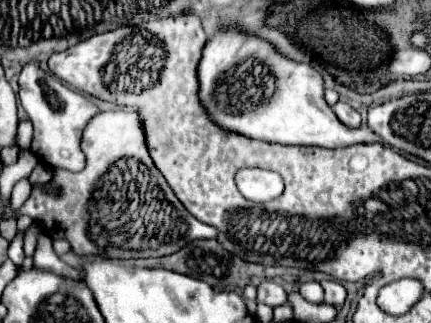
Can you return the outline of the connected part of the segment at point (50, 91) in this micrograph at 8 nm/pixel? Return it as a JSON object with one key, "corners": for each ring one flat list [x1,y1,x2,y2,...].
{"corners":[[26,63,20,73,20,103,34,125,34,139,30,151,40,157,48,167,62,167,78,171,84,167,84,153,80,149,80,137,86,123,100,111,86,95,72,91,62,81,46,79,46,73,34,65]]}

